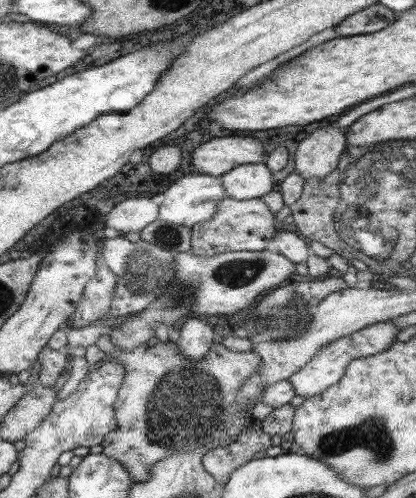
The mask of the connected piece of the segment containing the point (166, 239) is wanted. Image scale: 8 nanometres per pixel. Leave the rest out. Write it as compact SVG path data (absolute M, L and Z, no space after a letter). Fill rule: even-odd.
M157 219L140 232L141 240L160 249L186 253L191 251L191 229Z

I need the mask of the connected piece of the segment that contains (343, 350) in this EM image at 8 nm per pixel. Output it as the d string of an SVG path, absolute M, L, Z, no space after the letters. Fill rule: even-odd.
M386 321L367 326L365 329L358 330L356 333L332 342L328 347L321 349L308 365L304 365L304 368L301 368L289 378L296 394L310 398L324 393L324 390L336 384L345 376L346 369L349 368L352 361L378 355L384 350L388 350L389 346L396 342L395 339L399 331L391 321Z

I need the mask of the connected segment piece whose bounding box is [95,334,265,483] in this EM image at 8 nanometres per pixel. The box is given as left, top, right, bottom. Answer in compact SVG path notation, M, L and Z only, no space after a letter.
M103 334L95 344L107 354L117 358L120 365L126 368L126 380L119 394L117 405L118 424L116 431L108 434L102 445L103 453L116 458L130 470L134 482L146 481L148 473L154 463L180 453L194 451L198 447L206 450L224 447L238 439L238 433L246 428L253 419L253 408L262 402L262 390L250 404L250 408L242 414L238 408L238 387L250 379L252 373L258 371L261 359L252 350L249 352L231 352L222 343L214 343L211 350L200 361L190 361L178 351L177 342L158 342L155 346L147 343L139 345L132 353L125 353L118 349L109 334Z

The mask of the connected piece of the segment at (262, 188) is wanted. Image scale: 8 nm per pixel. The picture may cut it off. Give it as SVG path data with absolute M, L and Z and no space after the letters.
M265 163L237 166L221 176L226 194L238 200L264 197L270 193L274 182Z

